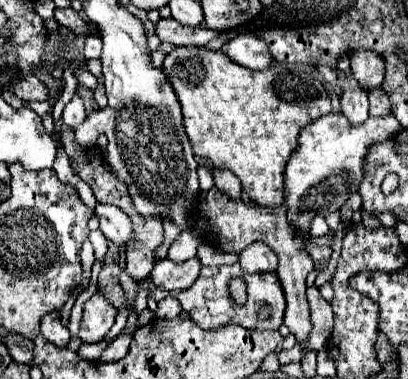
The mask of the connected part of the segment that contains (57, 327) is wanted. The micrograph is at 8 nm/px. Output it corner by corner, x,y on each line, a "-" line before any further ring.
51,310
41,318
41,334
57,346
67,346
69,342
69,330
61,322
61,310

